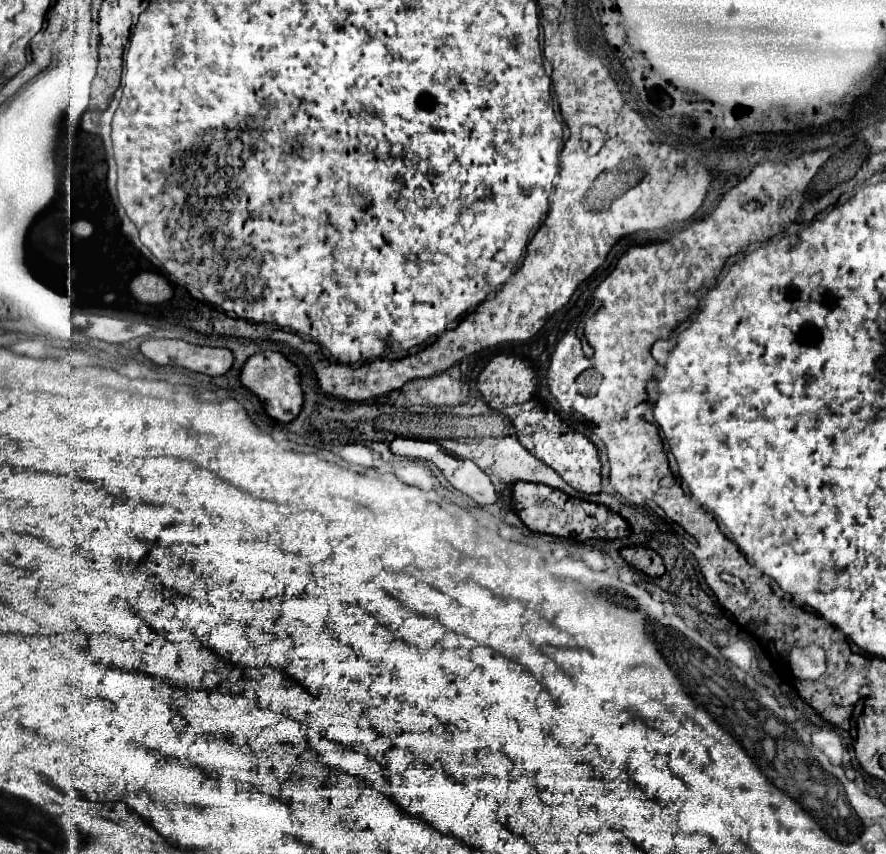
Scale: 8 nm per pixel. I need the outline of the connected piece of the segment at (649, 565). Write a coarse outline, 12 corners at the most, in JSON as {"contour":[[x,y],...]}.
{"contour":[[625,546],[621,556],[649,576],[665,572],[663,558],[647,546]]}

